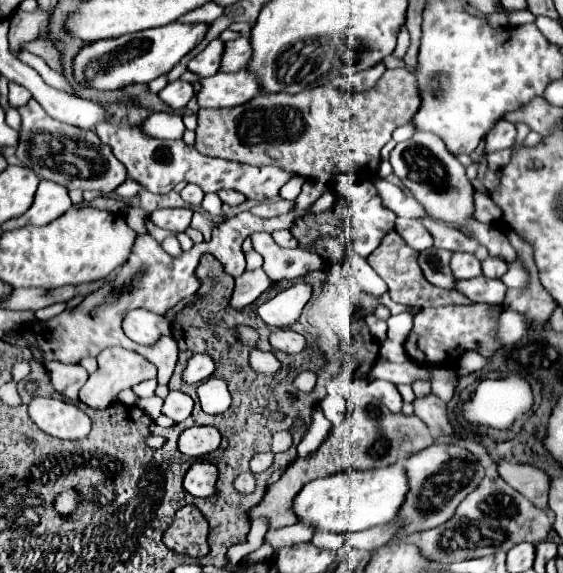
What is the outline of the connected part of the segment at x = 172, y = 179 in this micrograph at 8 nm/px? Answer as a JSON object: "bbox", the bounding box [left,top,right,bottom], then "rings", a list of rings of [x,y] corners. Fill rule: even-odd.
{"bbox":[96,98,290,202],"rings":[[[136,98],[124,102],[98,102],[98,104],[106,110],[108,118],[96,124],[96,134],[104,144],[112,148],[116,158],[120,158],[120,162],[128,168],[128,176],[154,194],[168,194],[178,182],[184,180],[198,184],[204,193],[216,193],[222,190],[216,186],[246,186],[246,190],[242,188],[232,188],[232,190],[246,194],[246,198],[264,202],[268,198],[278,196],[278,190],[290,178],[290,172],[280,170],[276,166],[250,166],[222,158],[212,158],[200,154],[184,140],[160,140],[144,134],[142,124],[152,116],[152,110],[138,104]]]}

